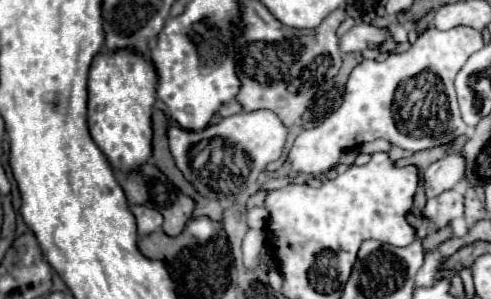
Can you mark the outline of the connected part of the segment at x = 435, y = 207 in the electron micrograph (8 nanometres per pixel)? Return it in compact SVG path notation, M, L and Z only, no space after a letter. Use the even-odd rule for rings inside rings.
M455 189L443 191L439 197L433 201L427 201L425 205L425 217L433 221L433 229L441 229L447 223L451 223L457 217L463 217L463 195L457 193Z

